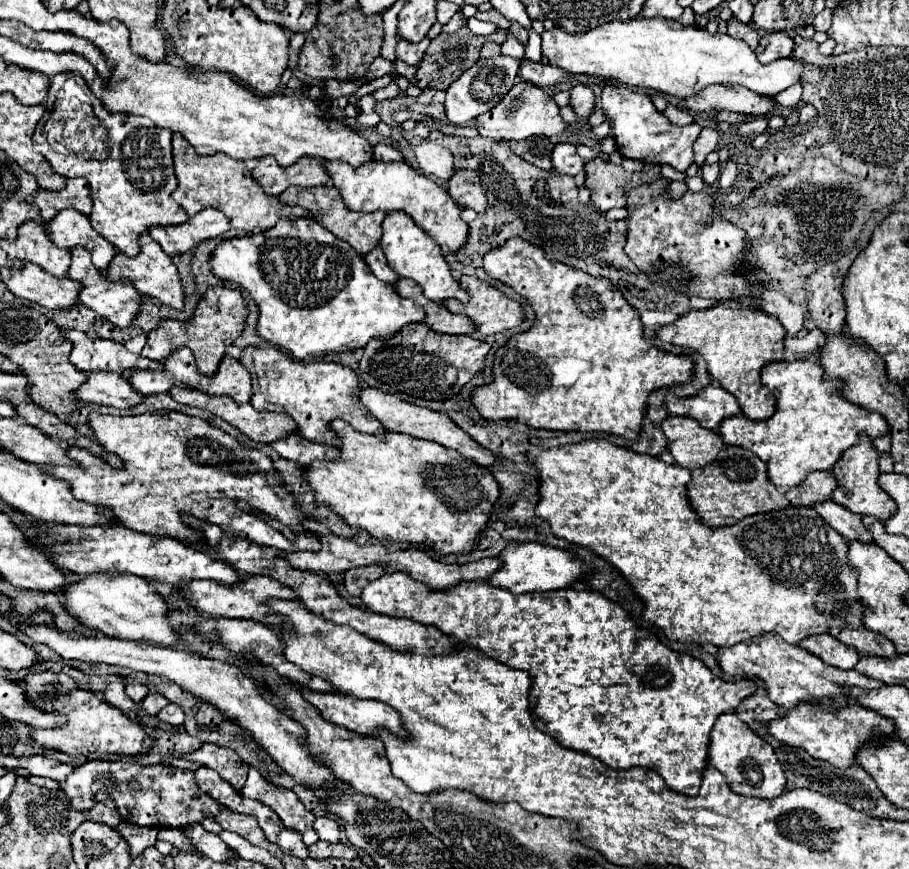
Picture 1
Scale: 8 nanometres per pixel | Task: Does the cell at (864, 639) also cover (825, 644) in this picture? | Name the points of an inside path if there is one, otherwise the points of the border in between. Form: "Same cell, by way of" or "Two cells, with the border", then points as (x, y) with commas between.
Two cells, with the border (828, 633), (834, 636), (836, 640), (846, 644), (846, 646), (852, 646), (861, 655)

